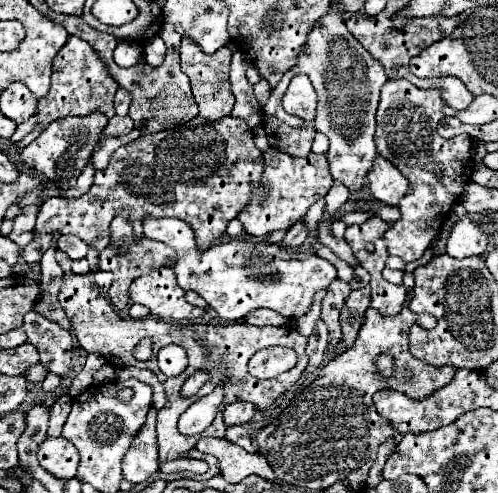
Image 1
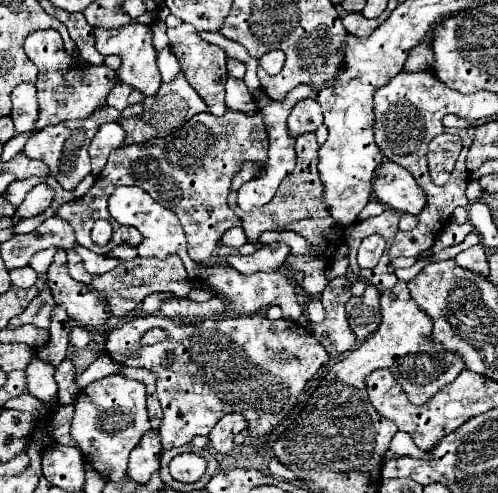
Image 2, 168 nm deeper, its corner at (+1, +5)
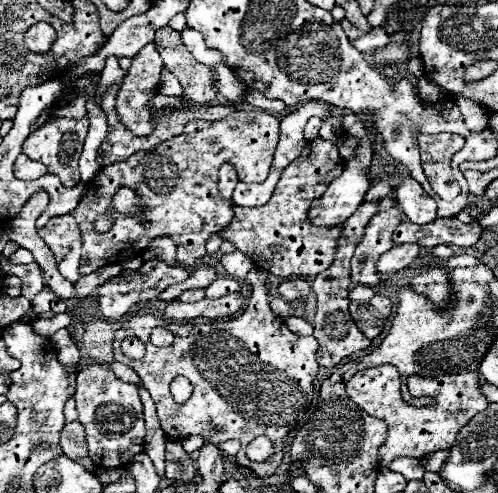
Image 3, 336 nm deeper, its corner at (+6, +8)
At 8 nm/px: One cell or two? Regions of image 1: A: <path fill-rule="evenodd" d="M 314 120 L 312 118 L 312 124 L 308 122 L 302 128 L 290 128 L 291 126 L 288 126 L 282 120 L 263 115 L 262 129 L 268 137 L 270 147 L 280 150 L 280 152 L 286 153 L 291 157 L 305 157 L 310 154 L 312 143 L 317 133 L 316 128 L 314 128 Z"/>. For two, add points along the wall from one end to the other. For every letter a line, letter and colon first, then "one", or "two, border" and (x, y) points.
A: one

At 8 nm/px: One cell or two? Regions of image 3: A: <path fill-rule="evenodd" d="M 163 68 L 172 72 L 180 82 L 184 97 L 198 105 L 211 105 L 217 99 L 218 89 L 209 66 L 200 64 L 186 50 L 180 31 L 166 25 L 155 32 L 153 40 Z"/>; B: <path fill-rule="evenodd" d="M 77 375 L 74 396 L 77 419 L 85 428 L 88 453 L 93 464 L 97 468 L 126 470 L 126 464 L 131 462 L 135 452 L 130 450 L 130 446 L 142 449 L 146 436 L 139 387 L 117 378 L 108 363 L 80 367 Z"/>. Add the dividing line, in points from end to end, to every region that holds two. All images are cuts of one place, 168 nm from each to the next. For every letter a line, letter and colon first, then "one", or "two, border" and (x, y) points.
A: one
B: one

